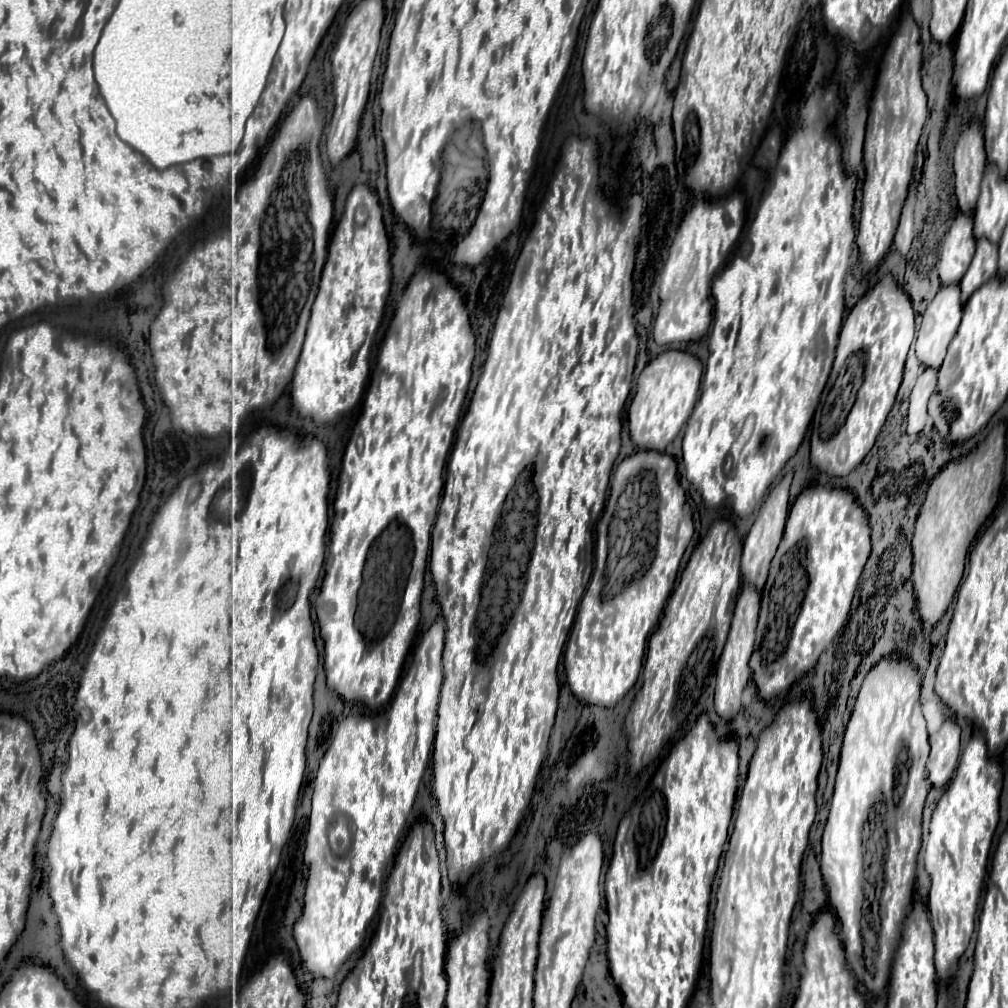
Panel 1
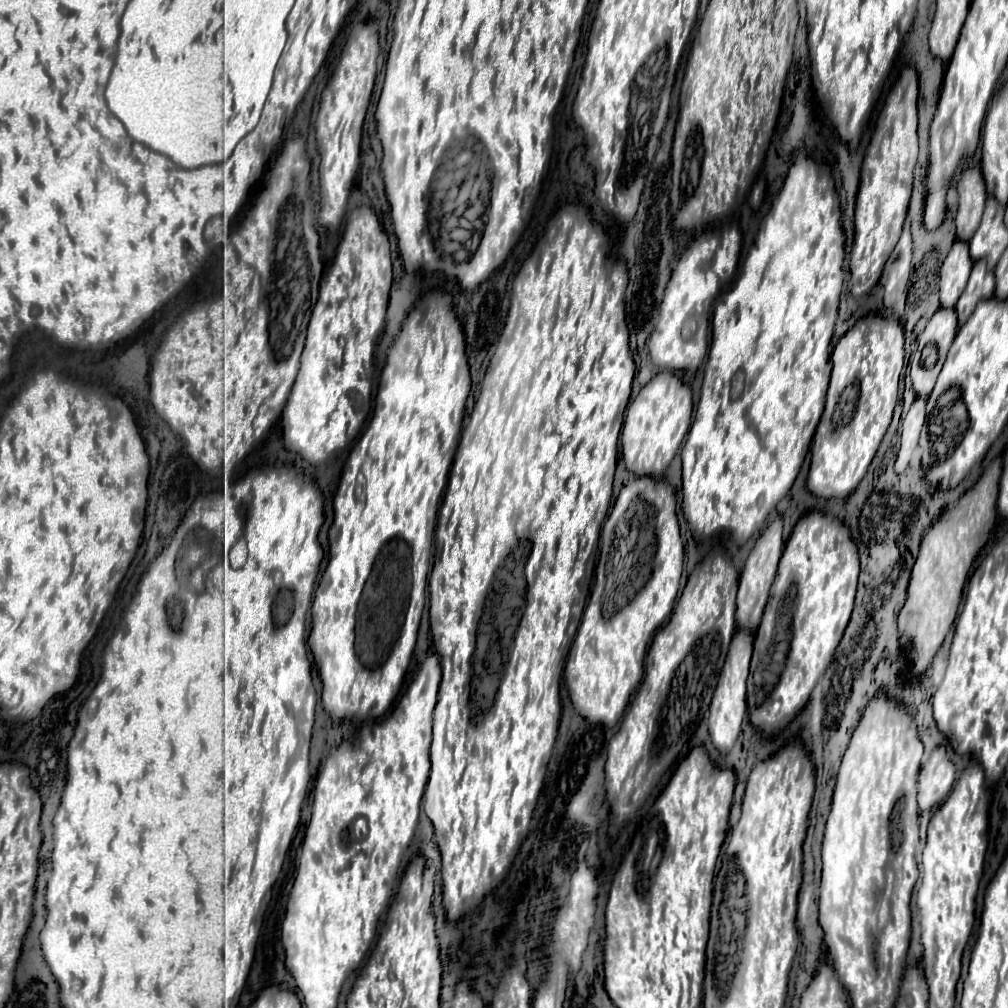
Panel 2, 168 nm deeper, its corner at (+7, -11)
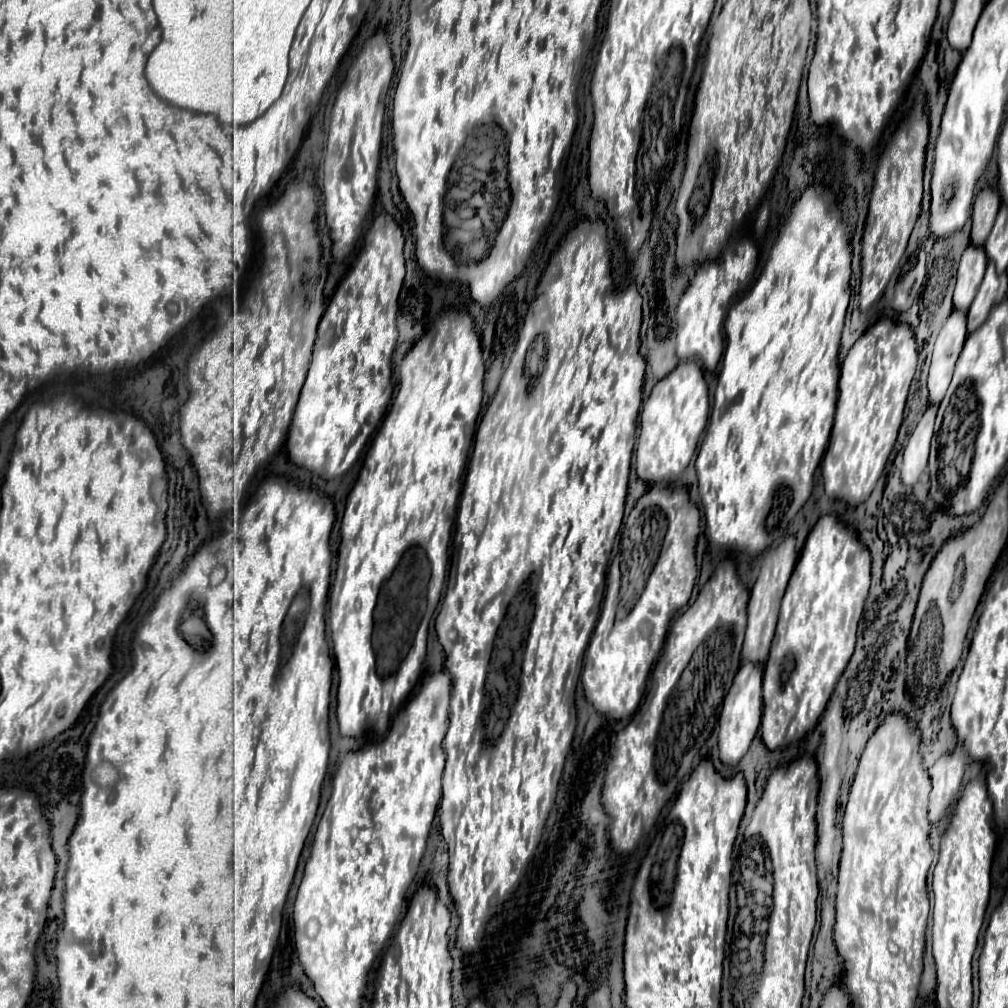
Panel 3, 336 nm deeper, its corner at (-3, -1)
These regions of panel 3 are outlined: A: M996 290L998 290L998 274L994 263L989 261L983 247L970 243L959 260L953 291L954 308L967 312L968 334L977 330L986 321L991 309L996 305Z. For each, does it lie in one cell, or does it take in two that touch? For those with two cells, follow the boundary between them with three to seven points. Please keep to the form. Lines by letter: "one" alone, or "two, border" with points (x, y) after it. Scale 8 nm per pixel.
A: two, border (988, 260), (975, 296), (967, 311)

